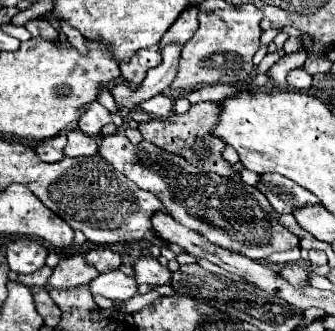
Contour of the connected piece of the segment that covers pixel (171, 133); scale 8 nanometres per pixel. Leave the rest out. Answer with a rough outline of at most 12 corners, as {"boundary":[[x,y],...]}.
{"boundary":[[218,103],[142,121],[146,141],[240,181],[212,135]]}

